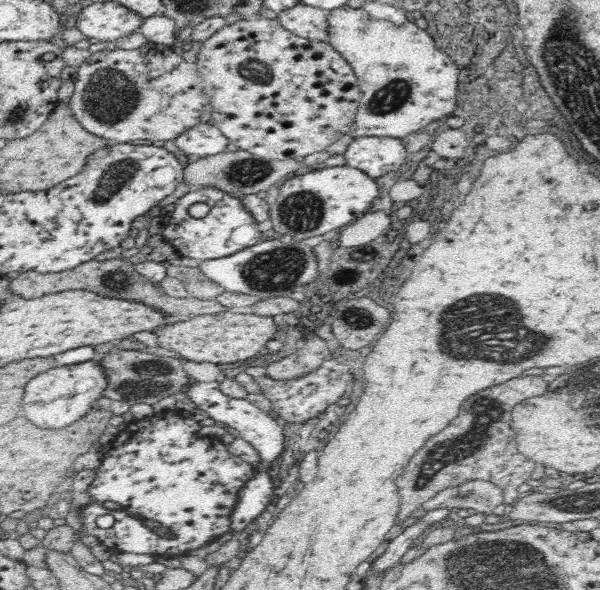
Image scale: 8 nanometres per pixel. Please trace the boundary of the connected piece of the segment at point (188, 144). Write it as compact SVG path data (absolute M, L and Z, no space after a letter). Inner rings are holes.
M202 122L187 129L180 137L176 137L175 141L175 145L191 158L220 153L226 150L228 144L228 138L224 137L214 124Z

